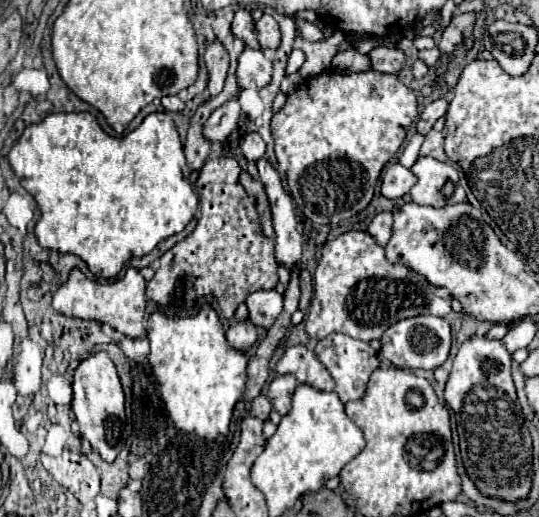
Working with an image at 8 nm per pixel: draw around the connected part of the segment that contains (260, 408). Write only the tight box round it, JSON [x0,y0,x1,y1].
[250,396,272,420]

